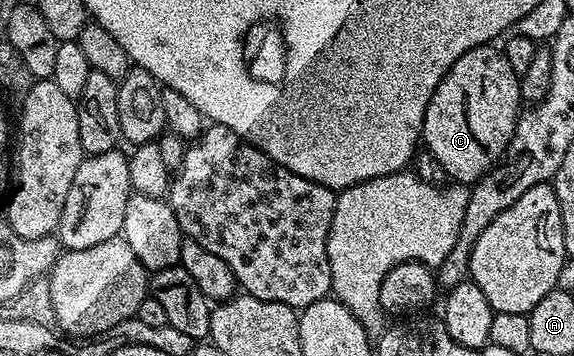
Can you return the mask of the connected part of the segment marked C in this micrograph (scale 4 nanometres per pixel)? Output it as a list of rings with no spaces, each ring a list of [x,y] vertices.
[[[487,45],[468,49],[468,53],[464,53],[464,57],[460,57],[460,61],[452,65],[452,69],[448,69],[440,85],[436,85],[436,93],[432,93],[428,101],[421,142],[458,185],[473,185],[496,166],[506,152],[506,146],[512,141],[512,133],[524,107],[520,77],[514,72],[512,65],[508,65],[505,50],[498,48],[497,51],[496,48],[497,46]]]

